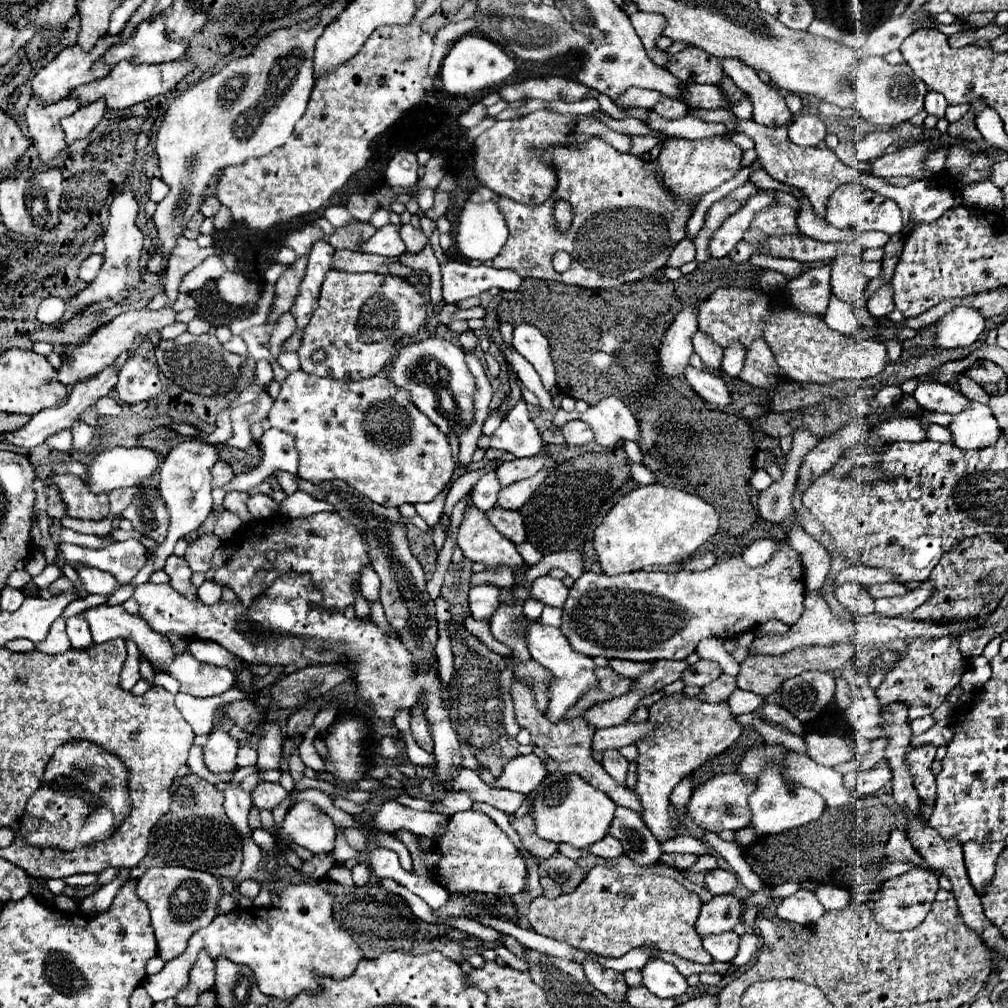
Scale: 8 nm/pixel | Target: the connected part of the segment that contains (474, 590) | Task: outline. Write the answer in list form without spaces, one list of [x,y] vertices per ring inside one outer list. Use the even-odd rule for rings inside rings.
[[[476,585],[470,587],[470,611],[474,619],[490,619],[500,605],[500,587]]]

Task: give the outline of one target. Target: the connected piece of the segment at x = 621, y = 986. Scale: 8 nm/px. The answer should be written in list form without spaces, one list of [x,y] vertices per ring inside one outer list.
[[[584,961],[582,963],[586,979],[600,991],[604,993],[608,999],[618,1001],[618,1003],[626,1003],[626,993],[628,993],[628,985],[624,981],[624,975],[612,969],[604,969],[594,961]]]

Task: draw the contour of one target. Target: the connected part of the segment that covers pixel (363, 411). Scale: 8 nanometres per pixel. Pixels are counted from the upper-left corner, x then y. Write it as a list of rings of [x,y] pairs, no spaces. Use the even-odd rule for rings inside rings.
[[[304,371],[290,373],[268,413],[268,421],[272,427],[284,429],[296,437],[300,479],[308,479],[310,483],[342,479],[370,501],[384,507],[432,501],[454,473],[454,459],[446,435],[424,413],[416,411],[408,401],[408,391],[398,389],[380,375],[364,381],[342,381],[308,375]]]

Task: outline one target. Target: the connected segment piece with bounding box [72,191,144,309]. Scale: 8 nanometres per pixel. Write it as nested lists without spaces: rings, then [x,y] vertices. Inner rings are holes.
[[[122,191],[110,205],[110,217],[108,217],[108,225],[106,225],[106,231],[104,231],[106,251],[104,251],[102,269],[96,275],[96,279],[92,283],[88,283],[88,287],[72,299],[74,307],[82,307],[82,309],[90,307],[94,303],[100,303],[102,299],[120,295],[122,291],[126,291],[130,287],[136,287],[140,283],[140,277],[142,277],[140,257],[144,253],[142,251],[144,249],[144,235],[138,227],[134,227],[136,215],[138,215],[138,203],[134,199],[134,193],[132,191]]]

